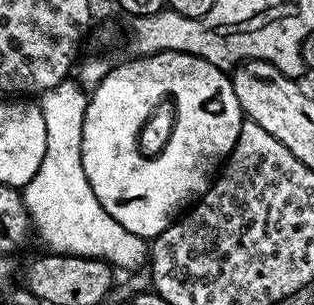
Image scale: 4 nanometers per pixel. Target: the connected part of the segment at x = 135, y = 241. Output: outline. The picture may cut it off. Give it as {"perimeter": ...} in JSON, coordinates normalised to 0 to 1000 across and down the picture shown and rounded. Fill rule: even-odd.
{"perimeter":[[[217,262],[121,311],[131,380],[143,380],[146,485],[131,548],[70,620],[118,780],[159,830],[318,846],[363,882],[443,885],[471,862],[475,800],[459,780],[389,748],[328,682],[271,577],[258,459],[280,298],[248,266]]]}

